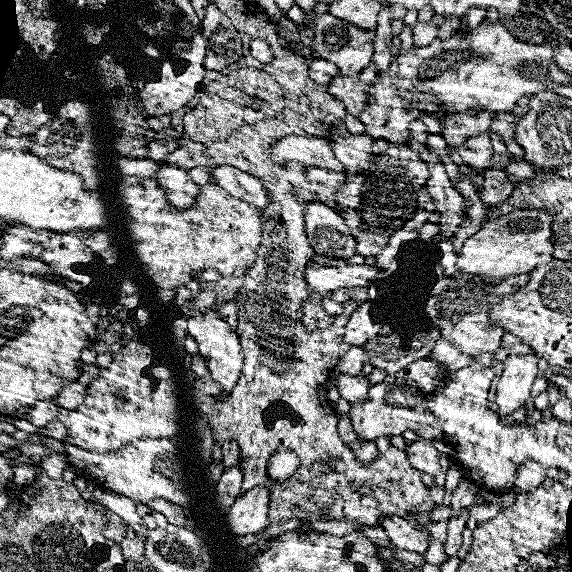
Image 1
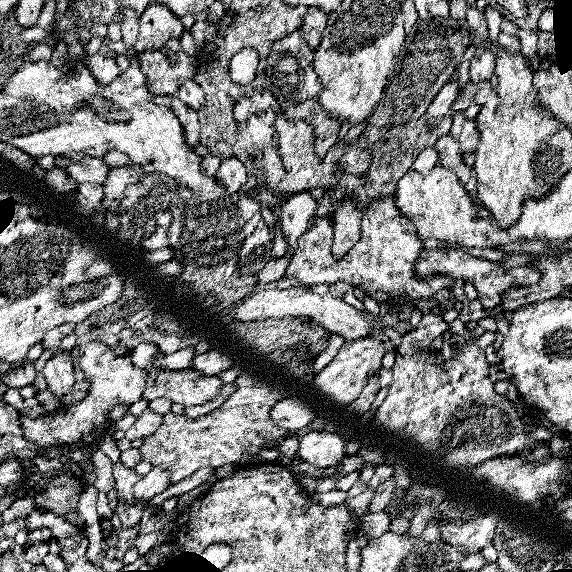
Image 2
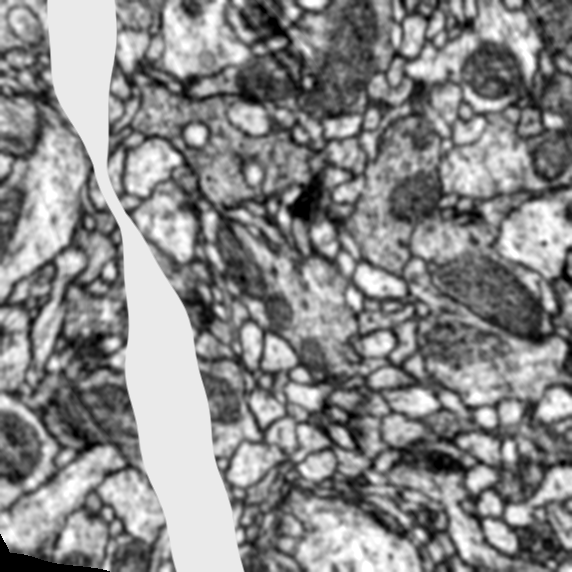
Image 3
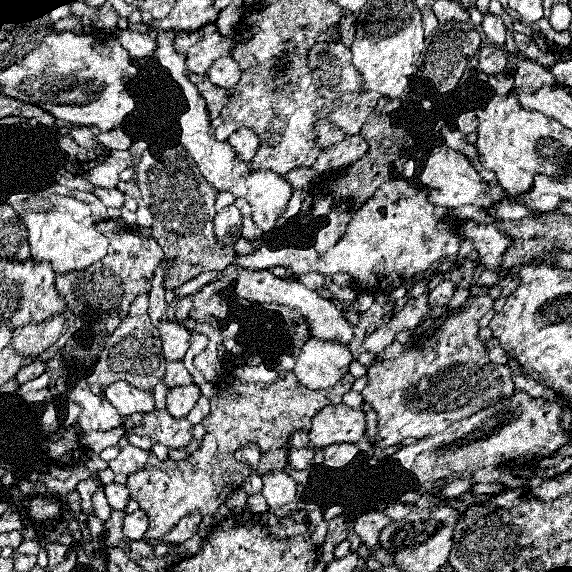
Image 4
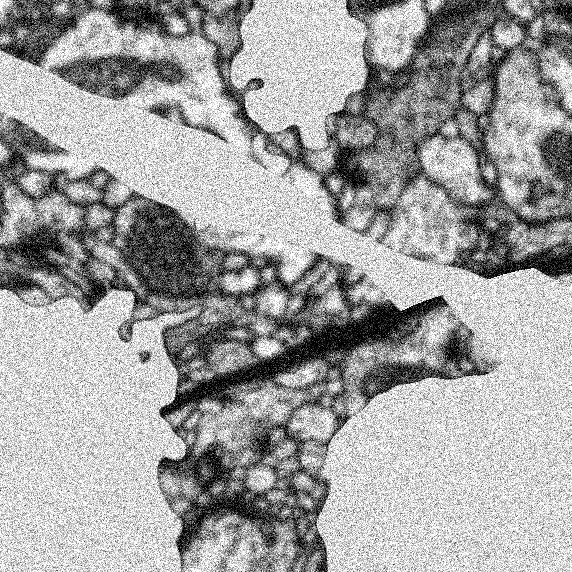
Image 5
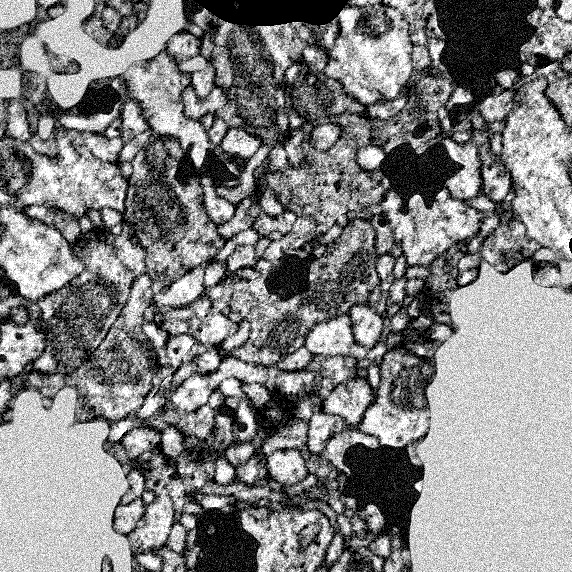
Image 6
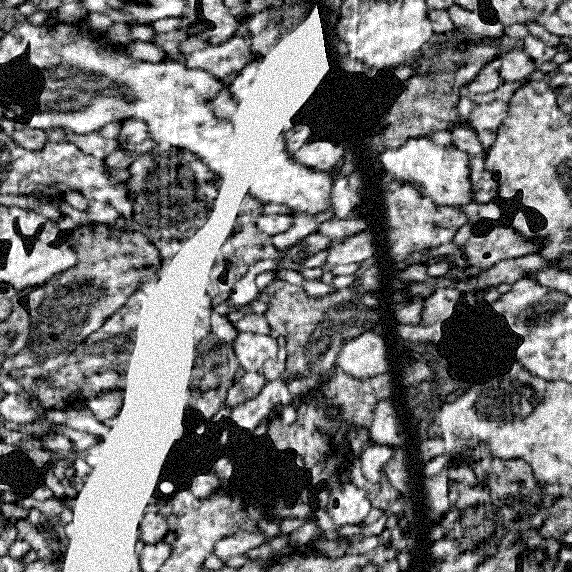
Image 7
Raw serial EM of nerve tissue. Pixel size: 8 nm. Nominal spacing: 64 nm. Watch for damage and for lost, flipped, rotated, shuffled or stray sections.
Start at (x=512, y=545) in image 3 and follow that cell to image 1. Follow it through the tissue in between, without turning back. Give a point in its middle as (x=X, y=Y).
(x=406, y=537)

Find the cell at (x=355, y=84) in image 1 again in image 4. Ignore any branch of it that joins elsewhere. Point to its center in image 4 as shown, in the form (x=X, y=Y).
(x=215, y=96)

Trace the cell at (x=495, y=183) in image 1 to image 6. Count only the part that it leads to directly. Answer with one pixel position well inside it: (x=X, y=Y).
(x=109, y=218)

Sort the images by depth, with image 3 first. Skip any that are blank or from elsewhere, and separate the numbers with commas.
3, 6, 7, 5, 4, 2, 1

